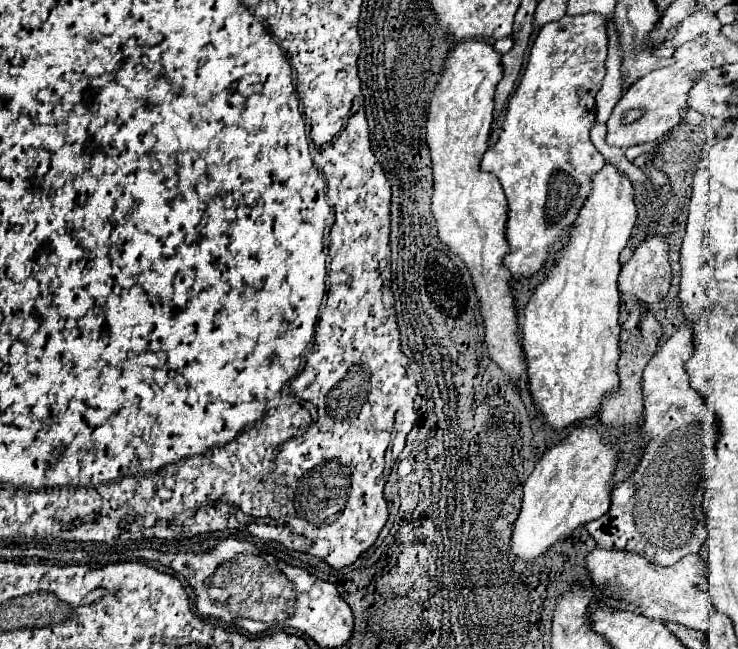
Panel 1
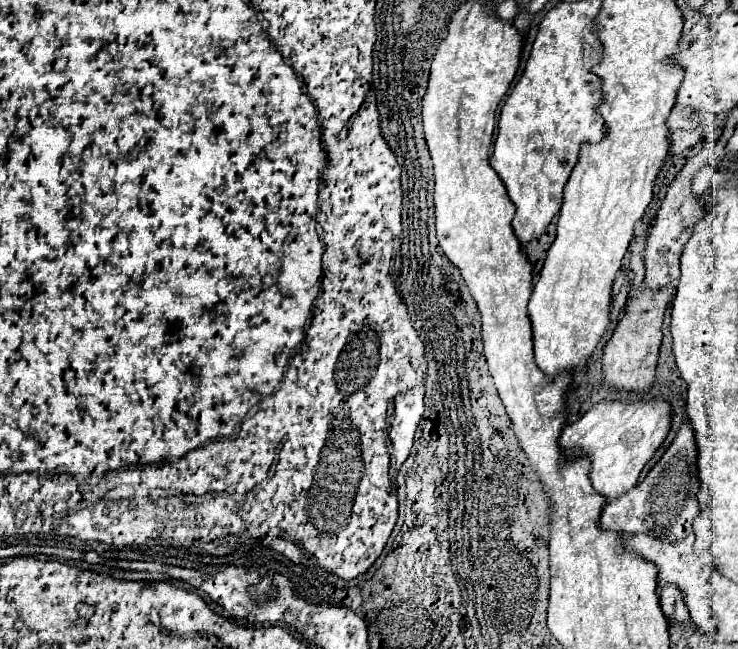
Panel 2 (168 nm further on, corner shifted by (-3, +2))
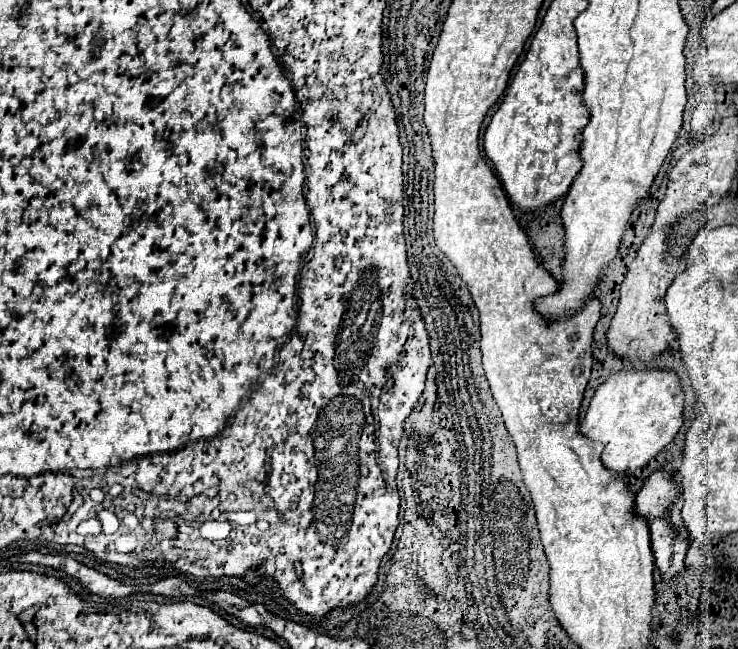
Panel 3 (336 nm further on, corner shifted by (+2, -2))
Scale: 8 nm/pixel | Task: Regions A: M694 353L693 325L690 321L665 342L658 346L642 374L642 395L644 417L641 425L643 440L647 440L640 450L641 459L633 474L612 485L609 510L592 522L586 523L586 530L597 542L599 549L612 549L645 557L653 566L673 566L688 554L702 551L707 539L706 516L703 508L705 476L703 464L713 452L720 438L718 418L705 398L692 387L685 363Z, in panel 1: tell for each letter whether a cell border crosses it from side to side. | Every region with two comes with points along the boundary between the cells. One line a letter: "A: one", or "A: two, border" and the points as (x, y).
A: one

